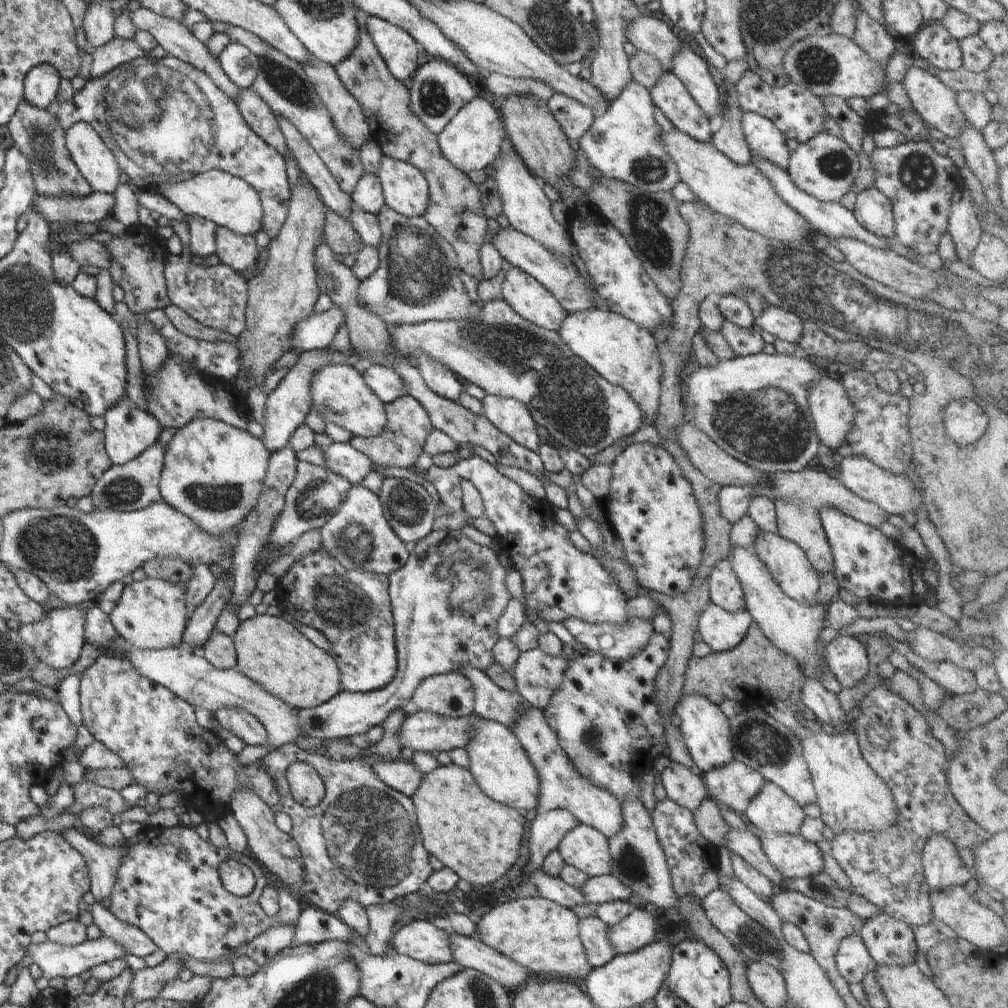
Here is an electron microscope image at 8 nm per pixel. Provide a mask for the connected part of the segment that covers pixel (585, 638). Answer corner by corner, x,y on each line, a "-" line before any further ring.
569,617
564,618
560,623
584,648
592,650
603,658
610,658
612,662
624,662
638,656
648,646
648,640
655,632
651,622
651,618
630,617
630,620
624,622
622,626
616,626
616,624
591,624

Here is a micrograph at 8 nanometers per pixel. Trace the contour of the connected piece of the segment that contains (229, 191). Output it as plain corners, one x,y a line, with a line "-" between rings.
216,169
203,171
185,181
166,182
154,185
155,192
177,206
187,216
208,218
218,227
225,227
235,234
255,235
262,231
263,210
260,196
256,190
241,180
226,172

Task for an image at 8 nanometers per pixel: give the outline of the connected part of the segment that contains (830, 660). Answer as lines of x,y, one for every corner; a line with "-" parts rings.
837,636
824,648
825,662
844,688
854,688
867,675
869,660
866,648
852,636

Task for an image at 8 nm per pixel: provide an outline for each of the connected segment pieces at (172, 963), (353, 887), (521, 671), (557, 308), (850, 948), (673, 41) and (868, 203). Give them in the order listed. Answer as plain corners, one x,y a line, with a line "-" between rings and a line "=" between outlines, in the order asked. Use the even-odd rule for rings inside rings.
172,954
155,968
144,968
134,972
130,984
132,998
135,1004
142,1001
156,999
168,980
177,980
178,972
184,967
182,954
=
286,744
268,753
262,760
264,772
274,782
282,798
282,813
292,822
289,833
296,842
304,864
304,898
310,906
318,906
320,910
337,915
338,908
344,900
354,900
360,906
380,906
396,900
400,896
418,893
426,887
432,866
428,863
429,854
426,852
420,830
417,824
415,807
410,797
386,786
374,772
370,764
363,759
336,762
326,756
310,754
295,744
-
295,763
308,764
322,778
325,796
318,807
306,808
292,799
289,786
285,780
285,773
=
539,647
522,651
512,674
517,693
530,706
545,710
564,680
568,661
564,654
550,656
=
511,266
502,283
501,299
518,314
534,326
558,333
566,310
560,302
530,274
=
852,934
844,938
834,956
836,970
848,984
861,984
864,976
874,969
875,961
868,954
859,935
=
649,15
630,22
626,26
626,38
638,51
654,56
664,72
672,72
672,56
684,48
678,36
662,20
=
875,187
860,192
856,197
853,216
862,228
885,238
894,237
893,206

